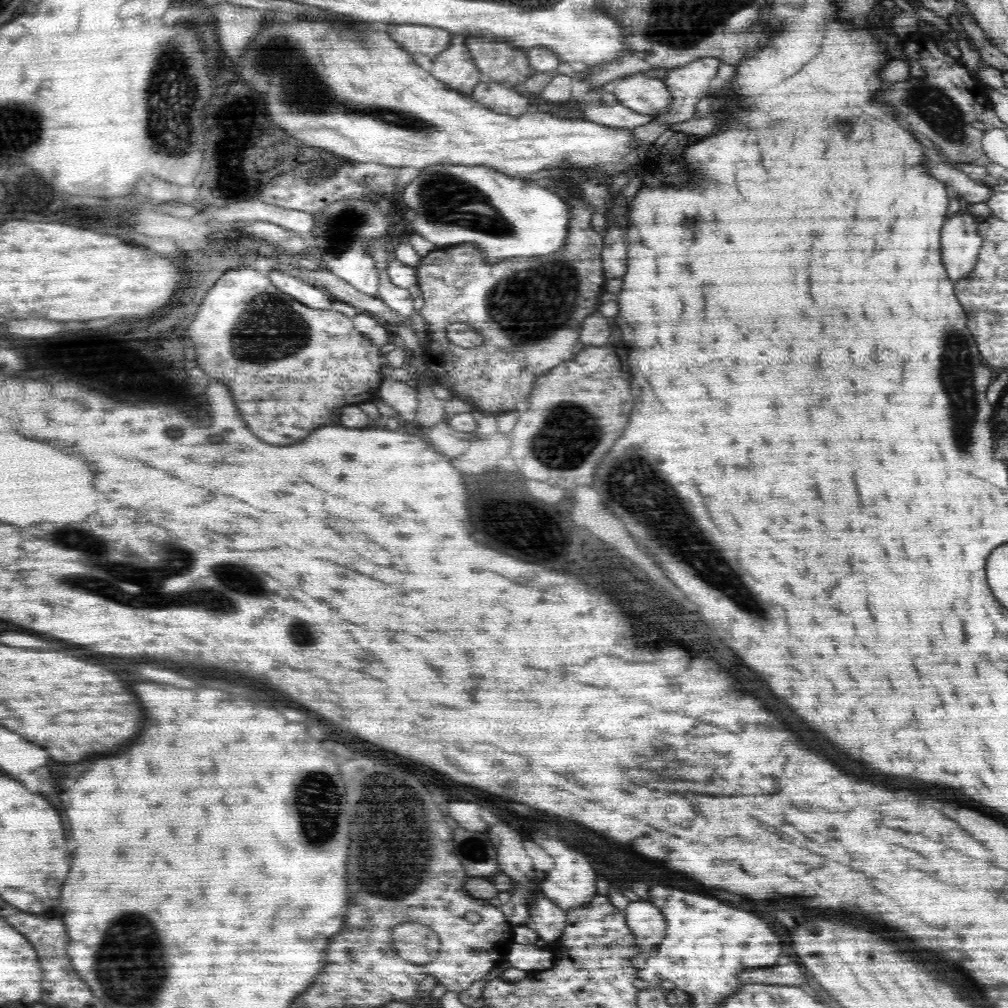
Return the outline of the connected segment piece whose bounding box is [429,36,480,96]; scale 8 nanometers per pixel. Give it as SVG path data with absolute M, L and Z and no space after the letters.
M455 36L450 46L433 59L430 74L447 87L470 96L480 83L480 72L470 58L462 36Z

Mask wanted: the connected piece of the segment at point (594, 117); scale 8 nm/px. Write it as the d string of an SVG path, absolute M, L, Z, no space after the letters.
M618 102L614 106L580 106L578 110L580 119L586 119L604 126L614 126L614 128L636 128L646 122L658 119L658 116L640 114L634 112L631 108Z

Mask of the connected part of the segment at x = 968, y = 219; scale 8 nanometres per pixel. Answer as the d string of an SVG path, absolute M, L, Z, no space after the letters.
M960 212L941 229L942 262L952 282L970 280L983 243L978 232L979 219Z

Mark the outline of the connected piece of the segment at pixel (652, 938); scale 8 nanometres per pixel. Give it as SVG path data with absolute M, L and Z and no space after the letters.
M633 897L624 913L626 913L626 925L632 936L636 937L636 949L639 954L655 951L659 942L666 936L668 928L660 909L649 900Z

